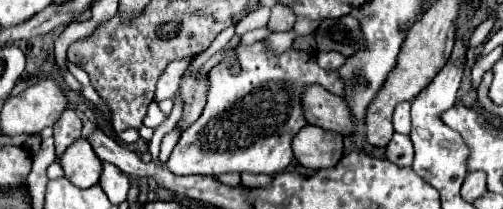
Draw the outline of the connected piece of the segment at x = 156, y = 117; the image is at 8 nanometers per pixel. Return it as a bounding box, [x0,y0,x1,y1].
[144,102,166,128]

